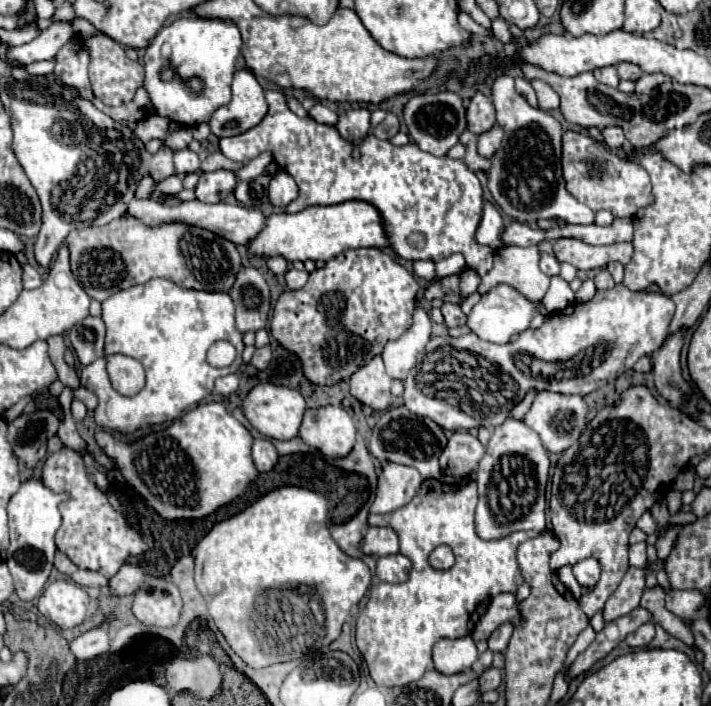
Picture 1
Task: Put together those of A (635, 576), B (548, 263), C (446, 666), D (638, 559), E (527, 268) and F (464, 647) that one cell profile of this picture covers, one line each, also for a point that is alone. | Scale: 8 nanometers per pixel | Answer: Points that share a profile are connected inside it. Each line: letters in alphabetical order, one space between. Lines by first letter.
A
B
C F
D
E

